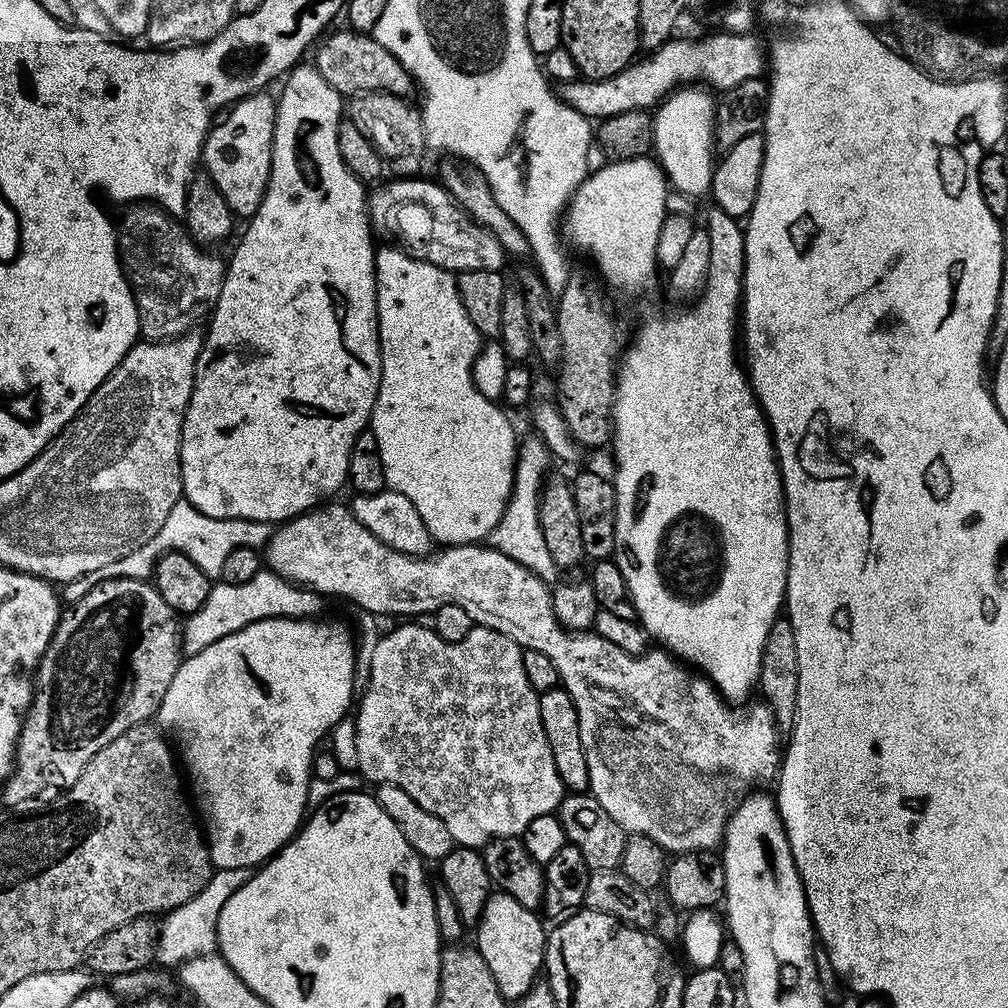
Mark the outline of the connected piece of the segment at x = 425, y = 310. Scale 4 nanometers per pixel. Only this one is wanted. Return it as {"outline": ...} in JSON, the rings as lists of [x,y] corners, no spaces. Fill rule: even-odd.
{"outline":[[[382,246],[376,248],[376,309],[378,310],[382,370],[380,371],[378,398],[372,407],[370,421],[370,431],[374,434],[382,458],[384,482],[391,491],[406,494],[406,498],[410,498],[410,502],[414,502],[414,510],[418,510],[418,514],[422,514],[422,522],[426,522],[428,532],[437,545],[451,546],[484,542],[491,537],[494,526],[498,526],[508,505],[508,499],[512,496],[512,483],[516,477],[516,461],[518,459],[518,435],[516,436],[511,422],[508,421],[507,414],[509,415],[509,413],[497,401],[483,397],[475,389],[472,367],[482,347],[482,337],[480,331],[474,326],[474,322],[470,322],[469,316],[466,315],[466,306],[462,306],[456,285],[456,276],[447,272],[445,268],[435,268],[432,264],[415,260],[408,255],[407,251],[401,250],[399,247],[388,247],[392,248],[382,248]]]}

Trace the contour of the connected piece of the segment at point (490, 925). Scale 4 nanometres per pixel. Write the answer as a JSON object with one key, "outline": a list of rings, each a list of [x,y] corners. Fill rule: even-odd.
{"outline":[[[496,890],[486,902],[479,924],[475,925],[474,946],[482,958],[486,958],[486,966],[490,974],[494,974],[494,982],[498,982],[498,990],[505,1001],[511,1002],[527,994],[537,983],[539,976],[536,975],[541,975],[544,967],[546,927],[545,921],[536,915],[533,909],[522,906],[522,902],[514,902],[514,898]]]}

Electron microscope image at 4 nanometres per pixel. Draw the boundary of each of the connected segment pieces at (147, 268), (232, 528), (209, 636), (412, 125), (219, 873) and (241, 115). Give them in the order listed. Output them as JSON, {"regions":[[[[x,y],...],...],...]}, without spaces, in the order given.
{"regions":[[[[136,206],[130,212],[128,220],[124,220],[124,264],[128,264],[125,278],[132,276],[129,285],[136,300],[140,336],[144,340],[175,340],[177,336],[193,331],[197,327],[196,323],[200,319],[203,321],[216,307],[218,294],[222,294],[224,285],[226,260],[204,248],[207,247],[193,240],[187,227],[175,215],[159,207],[152,206],[149,212],[144,212],[140,206]]],[[[181,499],[170,510],[162,530],[150,538],[148,544],[137,548],[129,556],[123,556],[108,565],[106,572],[109,577],[131,576],[137,580],[148,580],[153,575],[154,565],[166,552],[181,552],[198,566],[209,578],[219,578],[222,574],[222,566],[226,562],[226,554],[235,548],[263,549],[274,531],[271,523],[262,520],[243,520],[242,518],[210,518],[202,514],[189,500]]],[[[262,570],[250,582],[238,584],[215,583],[206,602],[196,612],[191,613],[182,628],[181,647],[189,657],[213,645],[226,634],[236,633],[255,621],[266,617],[294,617],[313,619],[321,612],[325,599],[319,592],[289,583],[271,570]]],[[[364,92],[360,96],[351,97],[347,101],[346,104],[346,116],[347,119],[352,120],[354,122],[354,126],[358,126],[358,130],[362,130],[362,134],[366,134],[366,138],[370,138],[370,142],[373,146],[378,150],[378,154],[380,155],[381,160],[384,161],[387,171],[389,173],[395,174],[400,178],[412,178],[417,175],[416,172],[420,167],[424,164],[424,152],[426,153],[426,149],[428,148],[428,139],[424,136],[424,118],[419,107],[416,108],[411,104],[411,99],[405,98],[403,96],[395,96],[394,94],[390,94],[389,92]]],[[[250,868],[215,869],[210,882],[206,882],[206,886],[202,886],[202,890],[198,890],[198,894],[190,898],[190,902],[178,906],[173,912],[163,917],[164,924],[162,920],[158,928],[158,947],[155,959],[161,960],[164,964],[179,966],[196,959],[197,956],[213,955],[217,951],[218,914],[222,914],[222,906],[226,906],[230,894],[234,894],[234,890],[241,888],[252,873],[253,869]]],[[[267,91],[253,92],[227,109],[224,121],[221,119],[204,139],[202,168],[207,179],[226,198],[226,206],[237,217],[251,218],[258,210],[268,189],[272,173],[272,143],[276,129],[277,101],[268,97]]]]}

